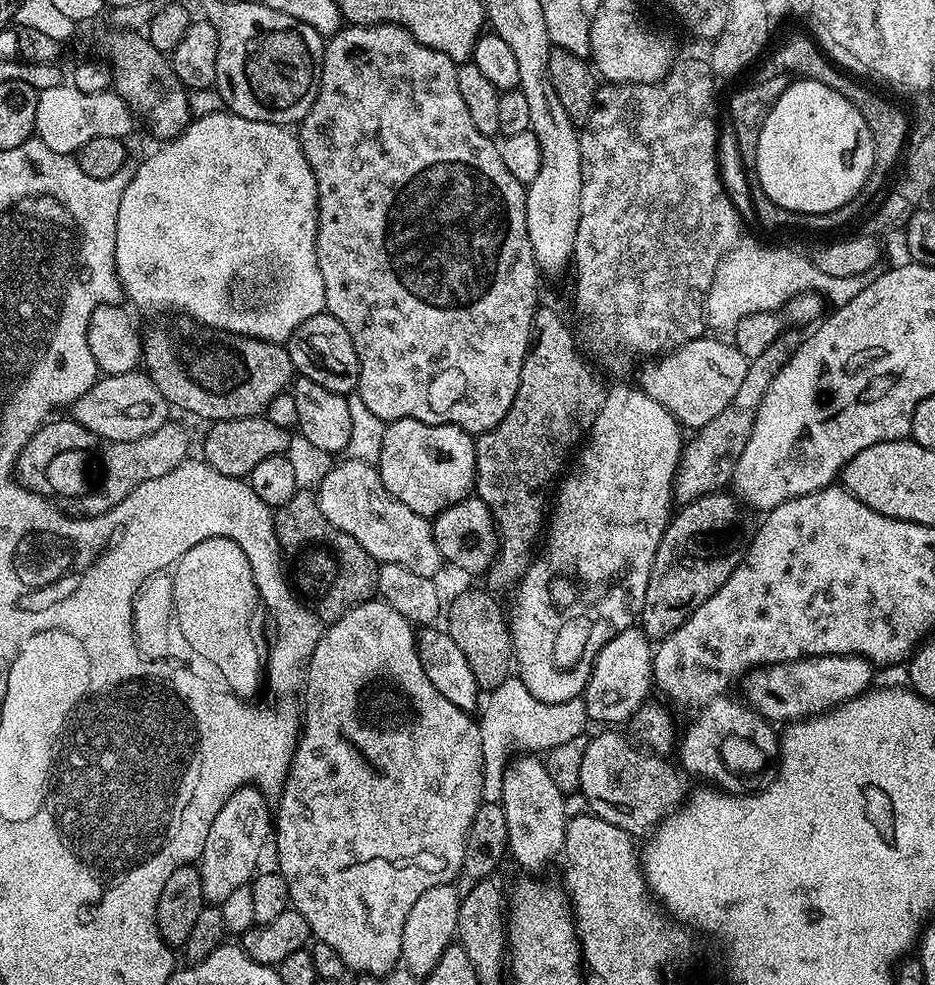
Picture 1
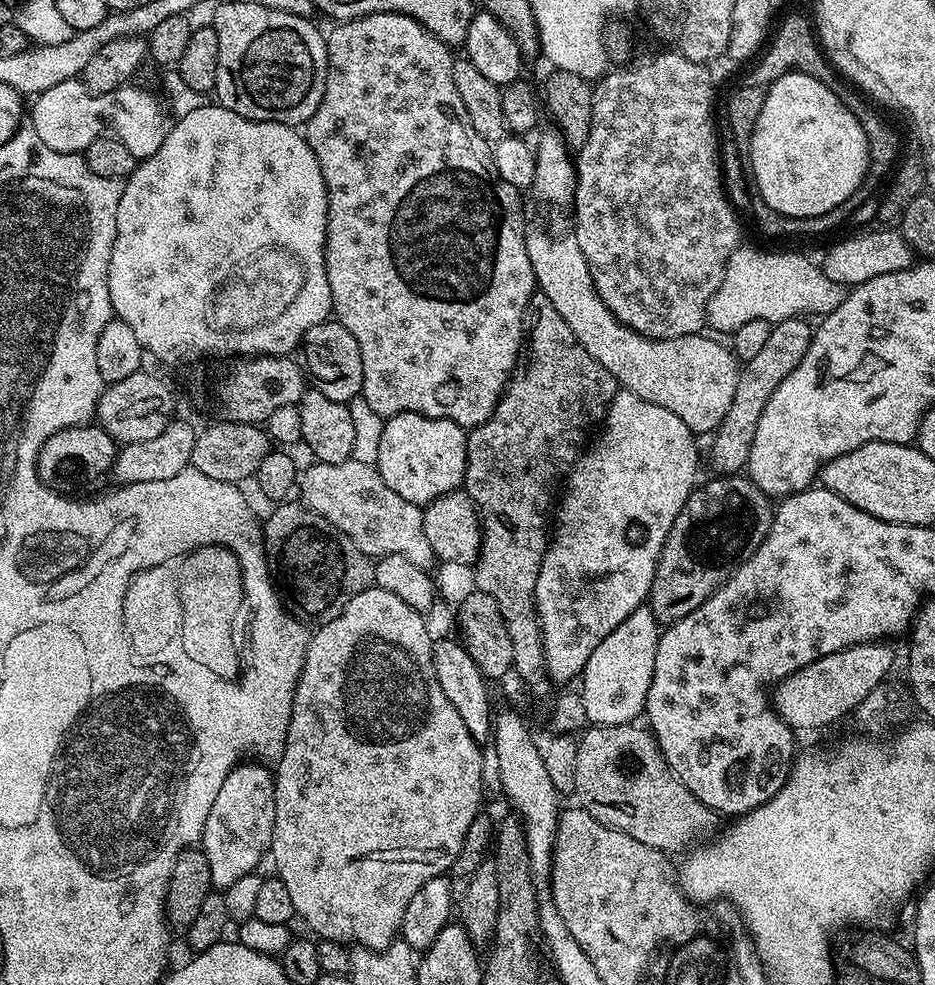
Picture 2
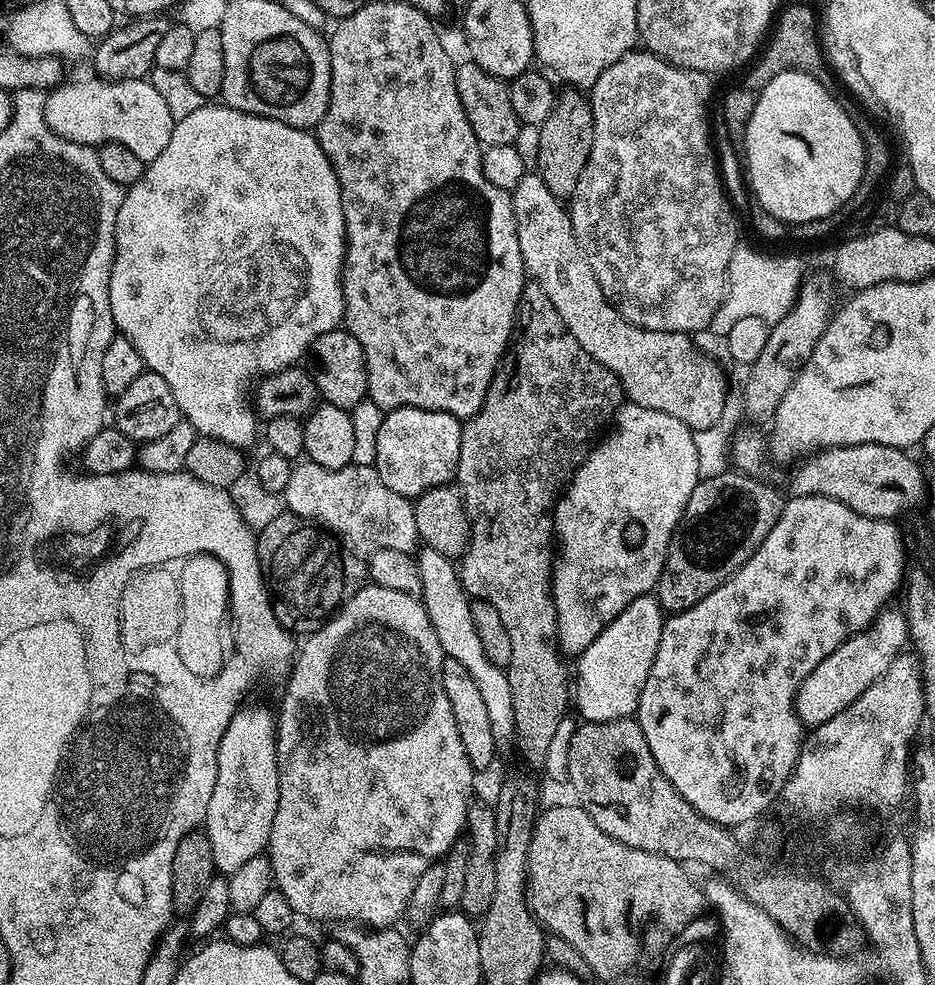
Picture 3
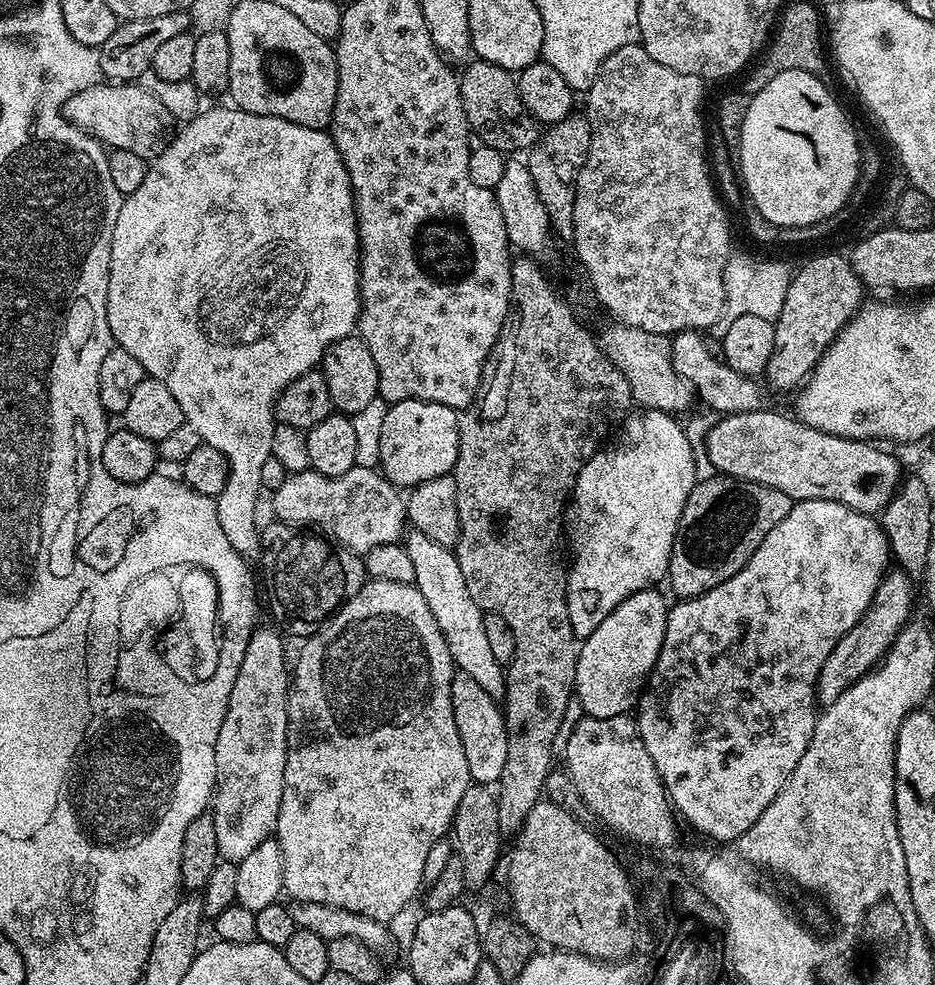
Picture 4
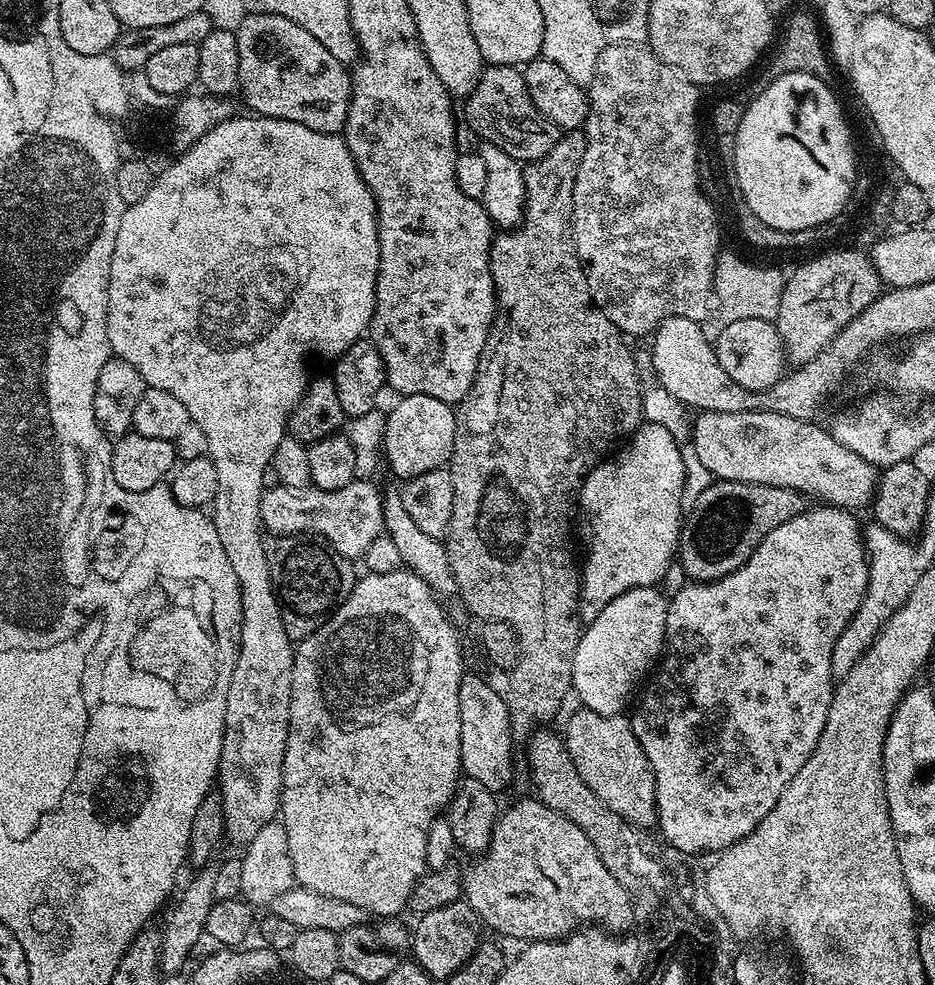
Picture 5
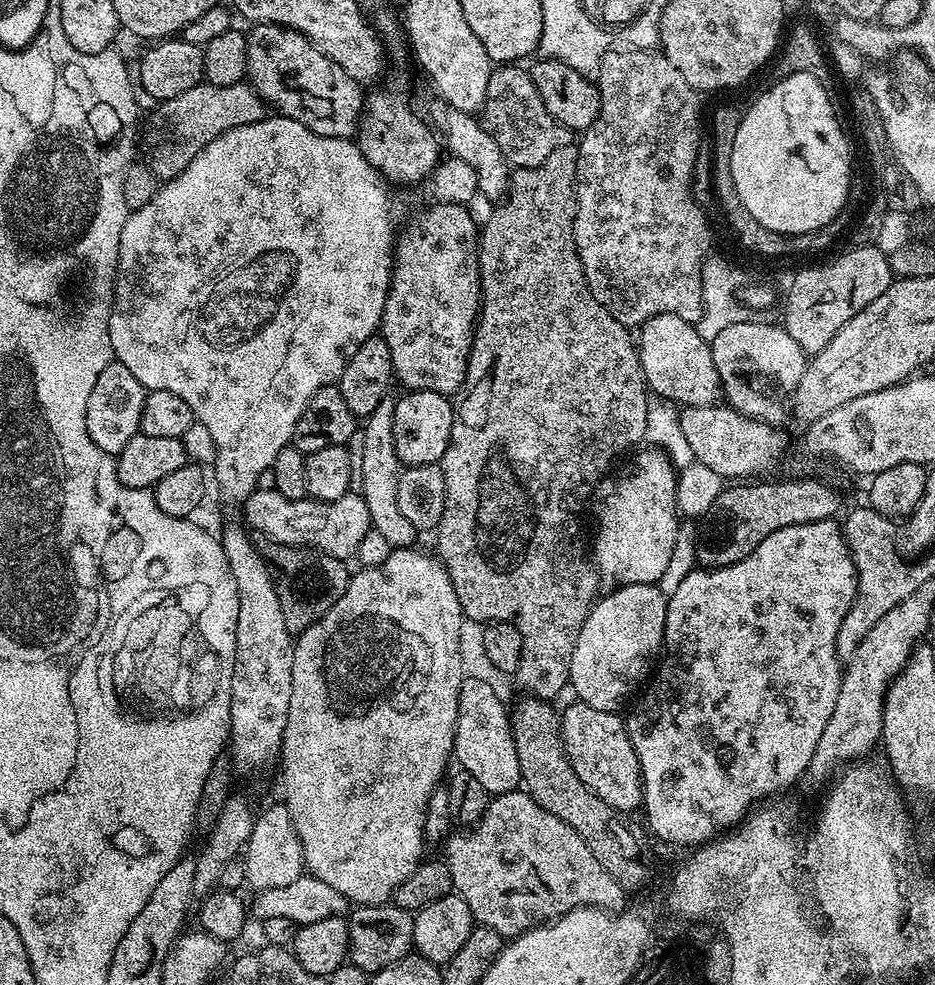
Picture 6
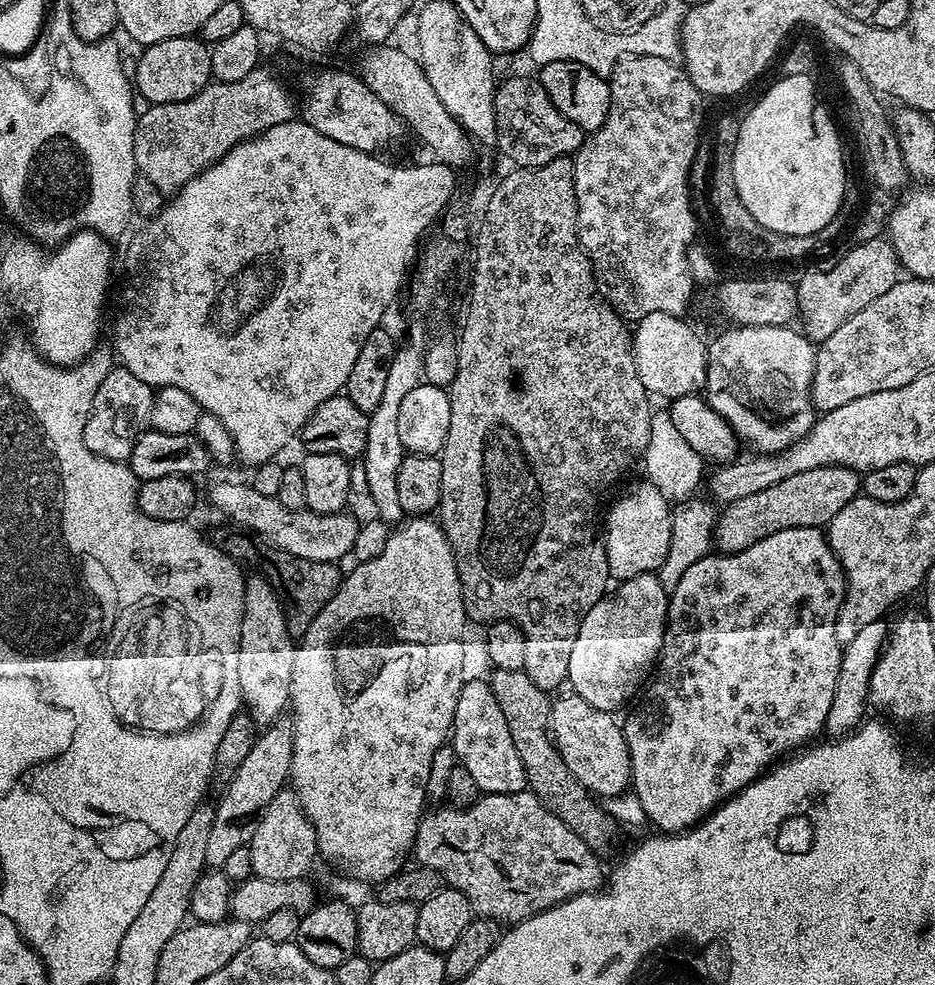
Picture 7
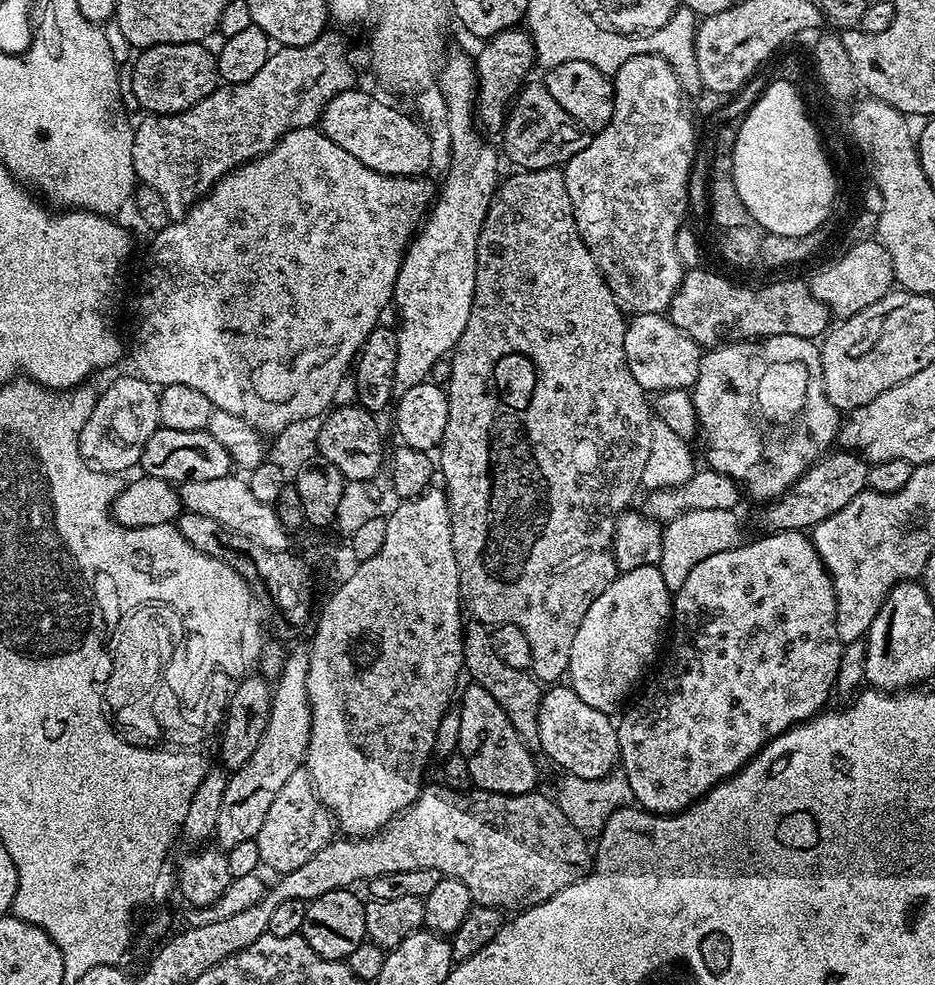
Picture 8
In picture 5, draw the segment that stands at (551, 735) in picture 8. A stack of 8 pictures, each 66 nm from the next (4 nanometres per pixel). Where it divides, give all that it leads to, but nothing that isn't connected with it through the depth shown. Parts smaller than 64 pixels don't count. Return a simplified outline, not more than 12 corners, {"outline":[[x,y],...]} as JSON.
{"outline":[[583,707],[564,728],[586,786],[633,826],[656,780],[625,715]]}

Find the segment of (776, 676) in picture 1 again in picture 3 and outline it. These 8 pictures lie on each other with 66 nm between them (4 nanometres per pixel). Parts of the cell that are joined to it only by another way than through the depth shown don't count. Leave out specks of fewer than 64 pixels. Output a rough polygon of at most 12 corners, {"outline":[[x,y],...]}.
{"outline":[[899,607],[826,654],[796,691],[800,723],[842,714],[909,647]]}

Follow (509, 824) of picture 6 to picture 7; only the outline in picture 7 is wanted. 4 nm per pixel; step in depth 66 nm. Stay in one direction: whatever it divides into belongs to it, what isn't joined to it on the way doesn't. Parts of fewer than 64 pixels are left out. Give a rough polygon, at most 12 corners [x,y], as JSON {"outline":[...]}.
{"outline":[[533,792],[429,811],[414,860],[521,924],[596,885]]}

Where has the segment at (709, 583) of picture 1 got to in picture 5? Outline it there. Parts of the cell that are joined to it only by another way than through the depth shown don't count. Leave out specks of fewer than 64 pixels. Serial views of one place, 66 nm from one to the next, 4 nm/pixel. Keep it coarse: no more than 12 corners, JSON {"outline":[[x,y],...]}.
{"outline":[[716,480],[683,517],[678,563],[708,584],[738,570],[805,497]]}

